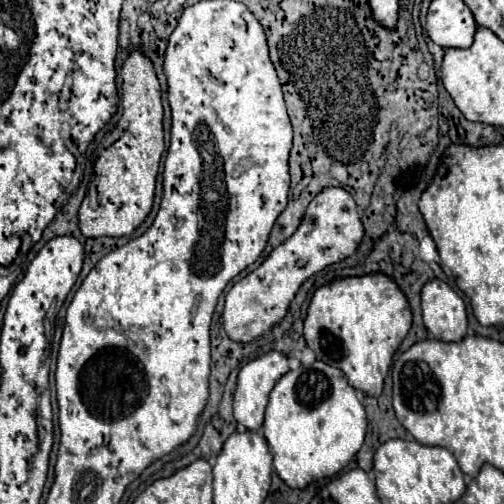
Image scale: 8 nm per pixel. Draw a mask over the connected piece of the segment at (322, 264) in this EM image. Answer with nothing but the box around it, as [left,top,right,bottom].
[222,188,365,344]

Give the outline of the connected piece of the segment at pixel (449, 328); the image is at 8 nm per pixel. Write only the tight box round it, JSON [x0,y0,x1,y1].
[421,280,467,342]

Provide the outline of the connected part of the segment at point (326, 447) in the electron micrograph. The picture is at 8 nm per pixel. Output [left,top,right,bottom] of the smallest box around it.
[263,362,365,488]

